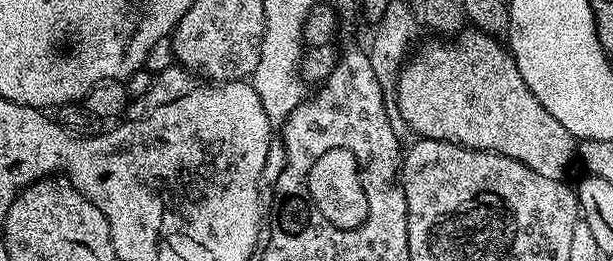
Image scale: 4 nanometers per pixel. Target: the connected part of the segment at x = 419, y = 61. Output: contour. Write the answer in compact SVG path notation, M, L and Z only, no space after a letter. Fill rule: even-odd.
M472 27L466 28L464 31L456 34L452 38L453 45L445 39L431 39L417 54L414 52L408 58L406 64L401 66L400 73L397 74L395 88L397 88L397 109L401 112L401 117L417 132L418 138L427 141L450 141L453 145L461 145L465 149L482 149L484 153L498 153L504 157L515 159L519 163L523 163L527 167L531 167L531 171L535 171L539 175L547 175L547 179L562 180L566 175L565 168L572 161L575 161L575 138L572 133L567 131L567 127L563 127L563 123L559 123L555 118L541 106L539 101L535 99L535 95L527 87L527 83L523 83L523 75L519 75L519 67L515 63L513 54L498 38L491 37L487 33L481 33L478 29Z

